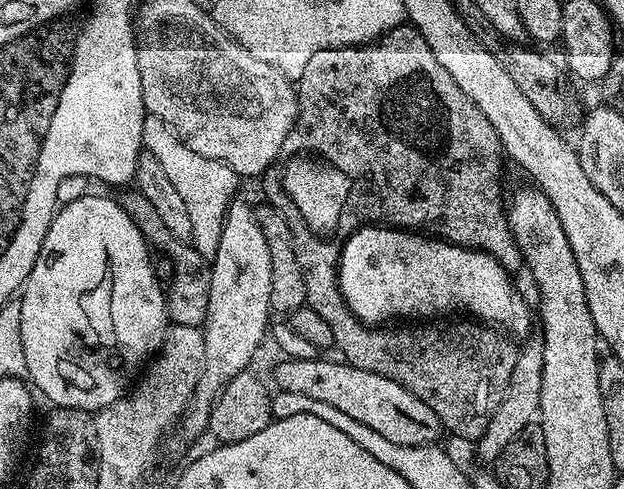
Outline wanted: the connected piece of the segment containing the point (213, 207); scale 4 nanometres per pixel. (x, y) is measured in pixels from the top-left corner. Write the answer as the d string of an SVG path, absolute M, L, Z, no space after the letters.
M147 117L142 133L142 144L150 154L160 160L168 180L172 180L176 192L180 192L180 196L183 197L184 204L188 204L188 216L192 216L193 241L198 251L207 260L213 260L216 250L220 248L226 210L235 197L234 189L237 188L238 182L240 183L239 175L220 160L208 160L192 152L192 148L188 148L186 143L164 124L164 120L159 118Z

